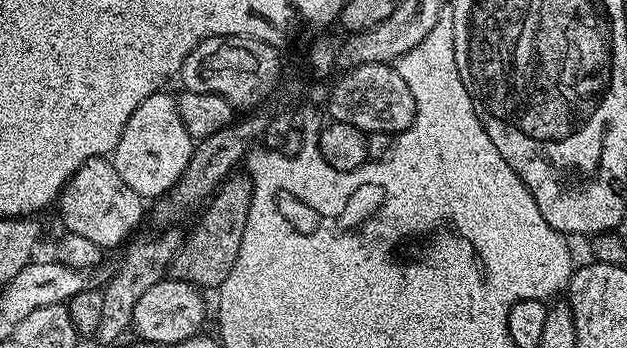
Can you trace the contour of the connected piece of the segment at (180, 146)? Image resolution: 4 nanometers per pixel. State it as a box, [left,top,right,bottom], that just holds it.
[112,91,195,199]

